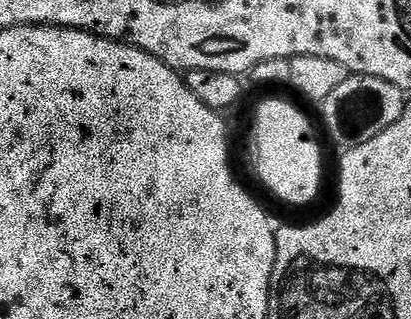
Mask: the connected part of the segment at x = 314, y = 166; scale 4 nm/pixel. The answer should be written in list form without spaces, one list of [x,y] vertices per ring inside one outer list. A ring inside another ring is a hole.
[[[271,98],[255,110],[255,170],[263,181],[263,186],[275,198],[288,202],[291,206],[307,206],[319,194],[323,182],[323,150],[315,139],[311,122],[291,102]]]

